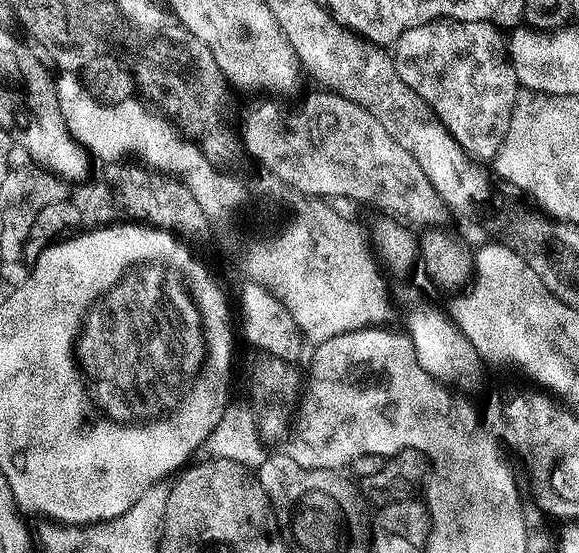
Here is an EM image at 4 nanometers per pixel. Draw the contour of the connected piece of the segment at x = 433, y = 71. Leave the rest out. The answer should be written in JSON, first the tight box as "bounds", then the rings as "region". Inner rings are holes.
{"bounds":[392,20,520,162],"region":[[[434,20],[400,34],[400,38],[392,45],[392,59],[401,81],[430,103],[431,110],[458,144],[473,157],[480,156],[486,162],[493,161],[508,134],[514,101],[520,95],[518,75],[513,64],[508,62],[508,40],[503,29],[489,20]]]}

